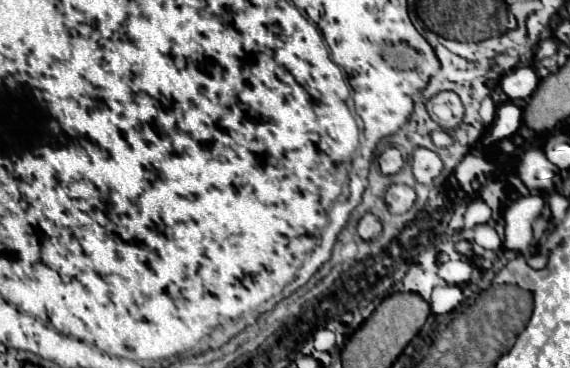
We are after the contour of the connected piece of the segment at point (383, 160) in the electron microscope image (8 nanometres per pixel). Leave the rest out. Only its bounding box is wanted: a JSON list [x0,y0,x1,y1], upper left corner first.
[379,147,405,175]

